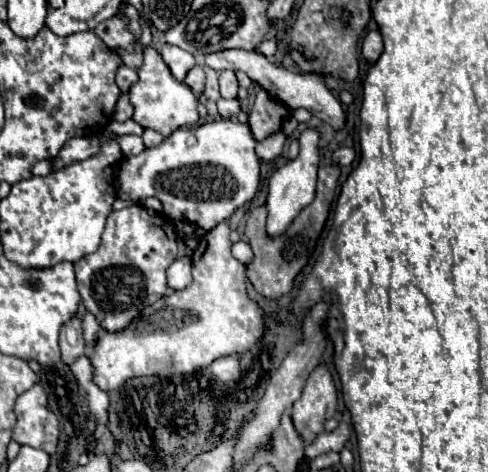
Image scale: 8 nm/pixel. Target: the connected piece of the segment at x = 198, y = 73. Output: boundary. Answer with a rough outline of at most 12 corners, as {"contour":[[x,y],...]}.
{"contour":[[200,66],[186,74],[188,84],[194,94],[204,90],[204,70]]}

